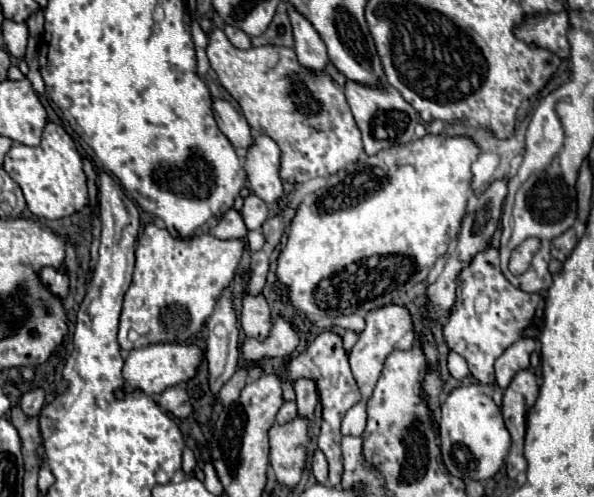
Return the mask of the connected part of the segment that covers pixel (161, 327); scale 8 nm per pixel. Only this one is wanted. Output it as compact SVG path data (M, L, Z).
M155 223L145 225L137 241L135 273L125 293L119 321L117 339L121 349L131 351L151 343L181 343L191 339L213 313L217 297L233 281L243 249L243 239L221 241L211 233L193 239L175 239Z

